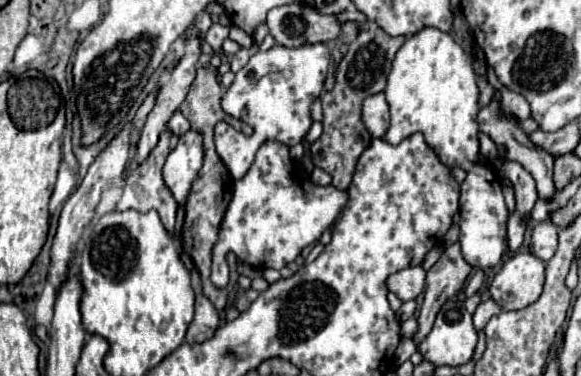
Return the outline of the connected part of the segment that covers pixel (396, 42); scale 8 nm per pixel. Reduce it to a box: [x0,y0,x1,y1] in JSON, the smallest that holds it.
[310,25,404,191]

